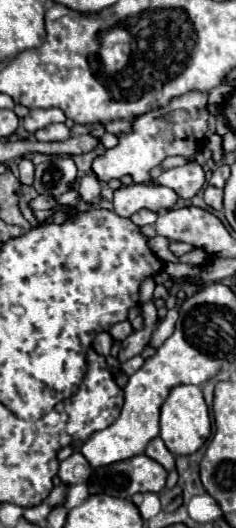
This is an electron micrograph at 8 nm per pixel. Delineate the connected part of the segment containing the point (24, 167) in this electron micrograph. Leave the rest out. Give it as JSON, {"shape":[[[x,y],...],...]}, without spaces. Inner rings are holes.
{"shape":[[[23,159],[23,161],[19,163],[19,173],[21,173],[21,183],[25,183],[25,185],[31,185],[31,183],[33,183],[35,167],[33,167],[31,159]]]}

